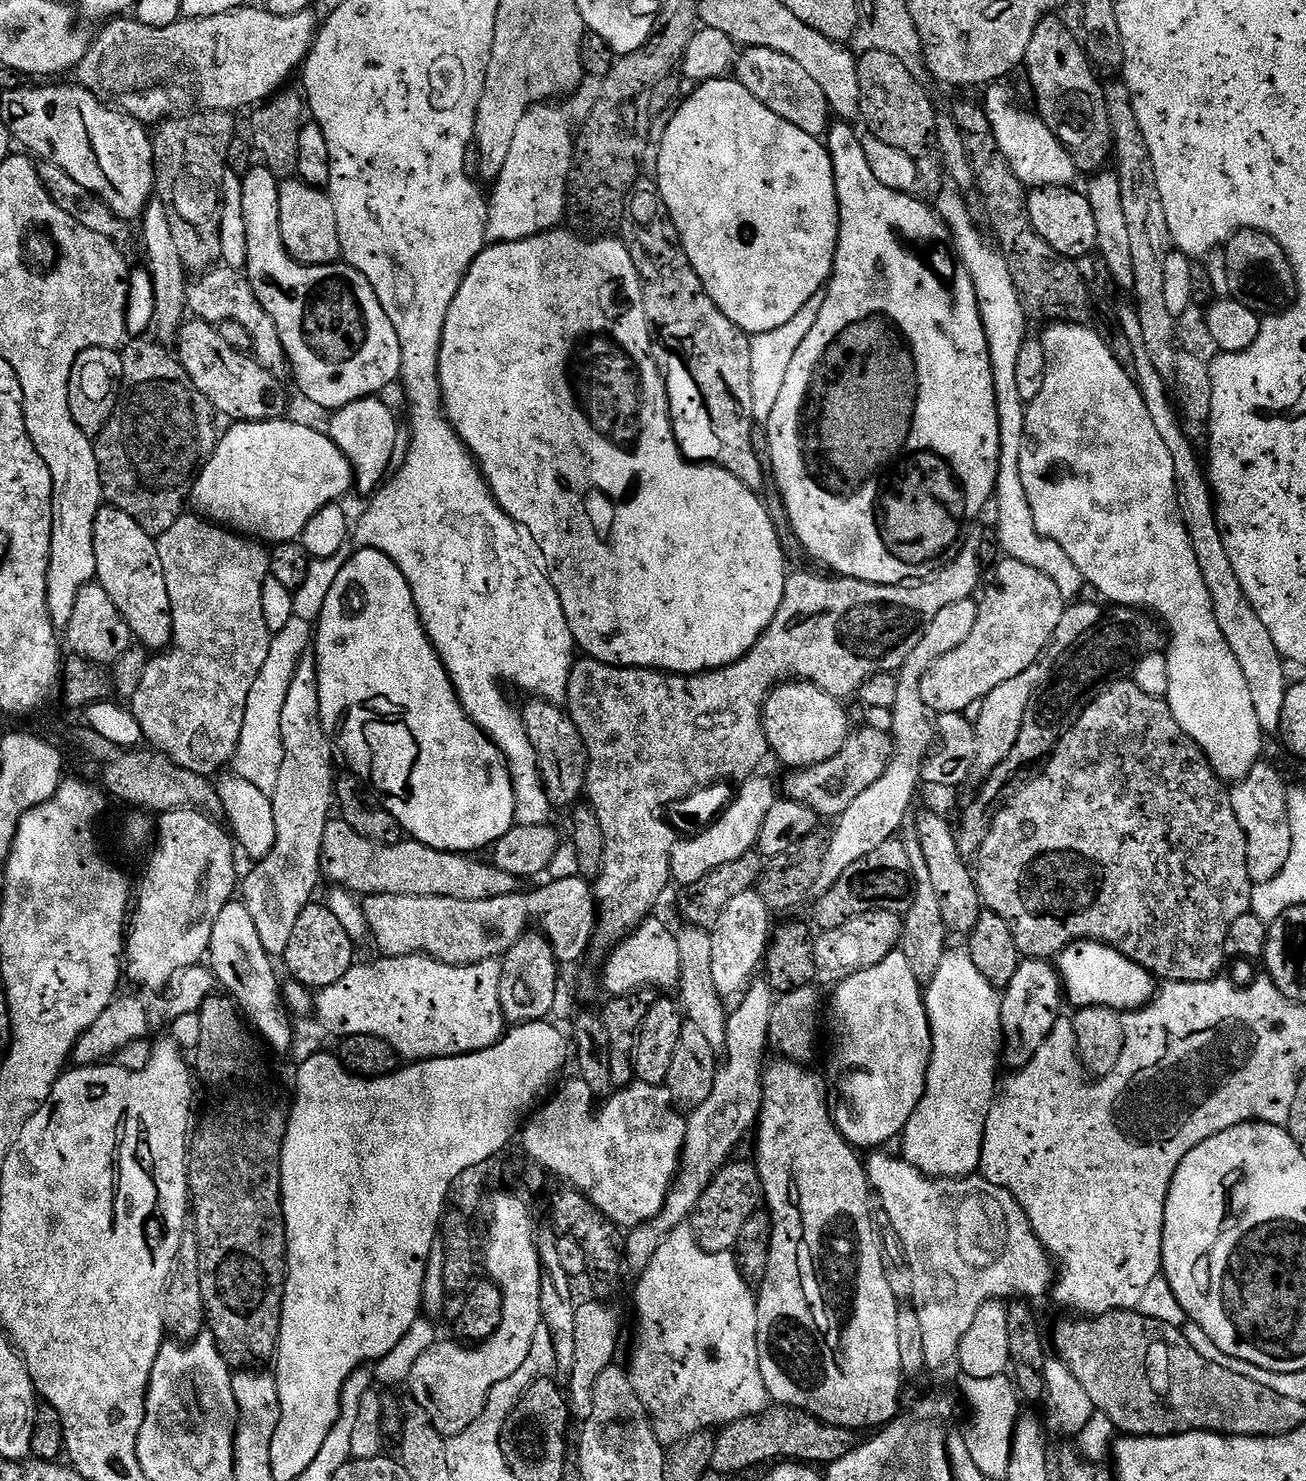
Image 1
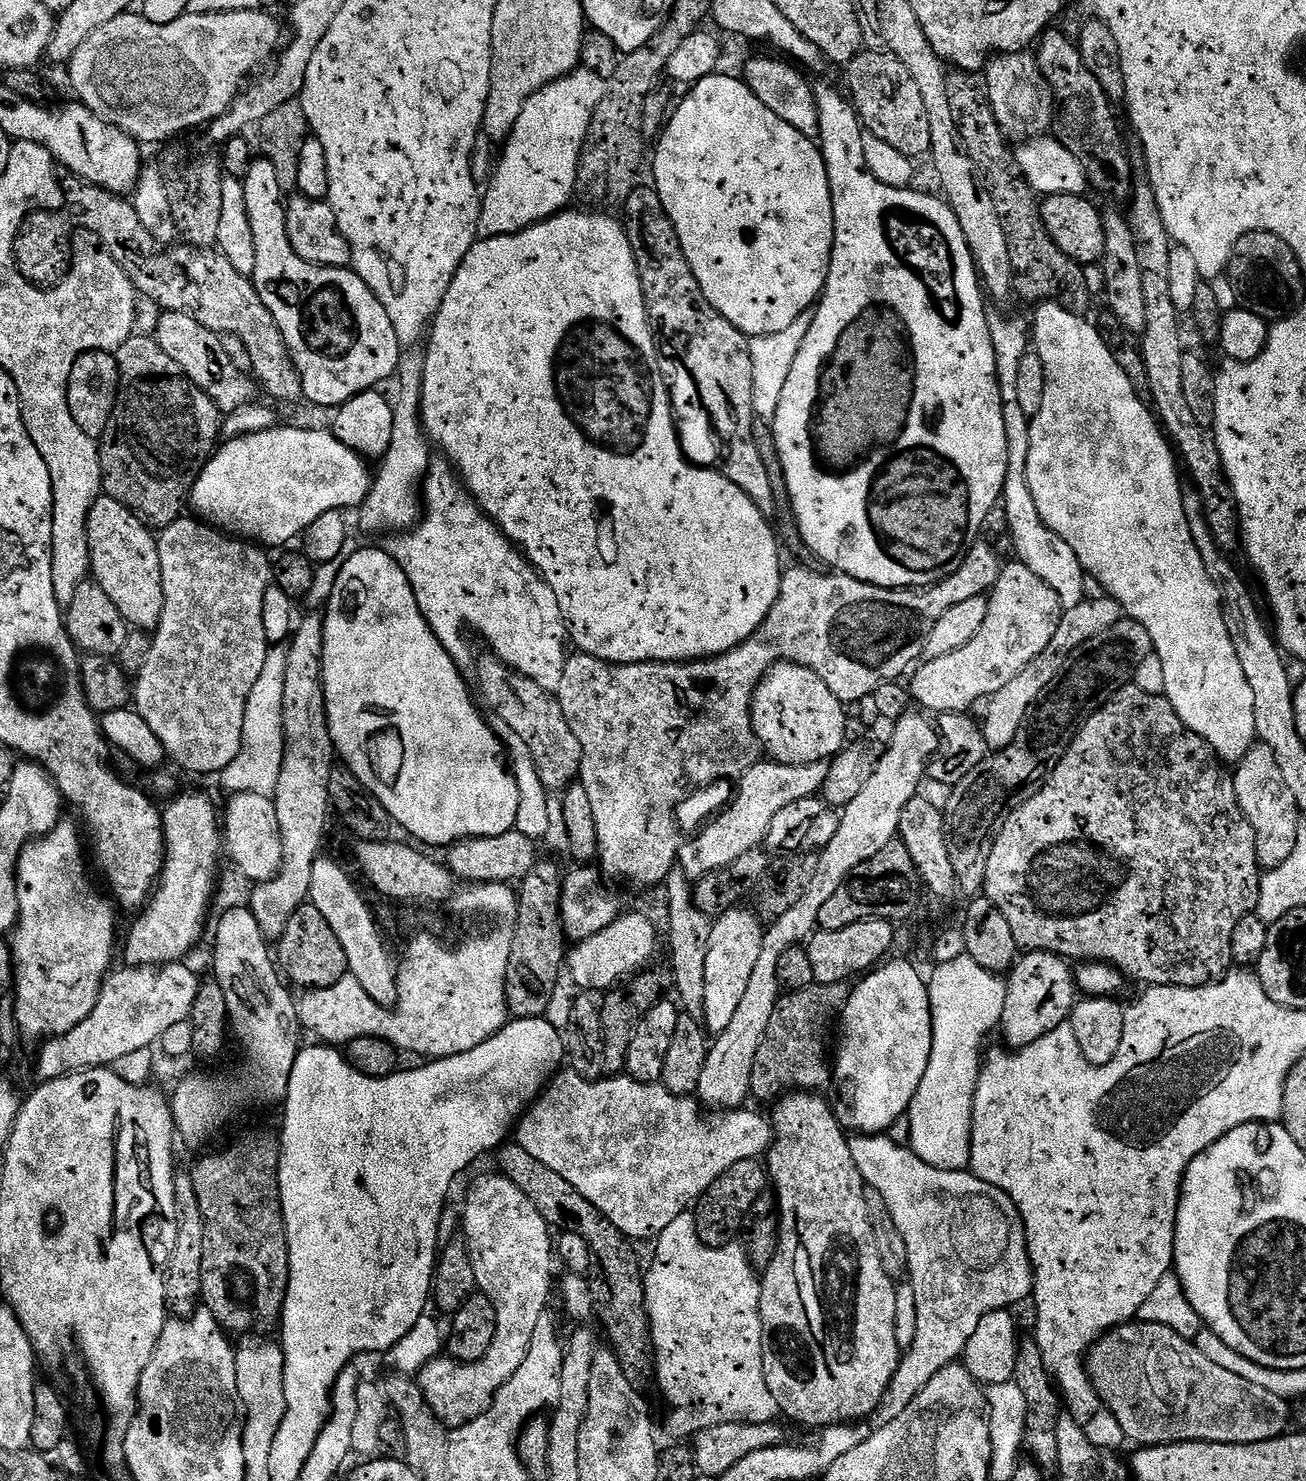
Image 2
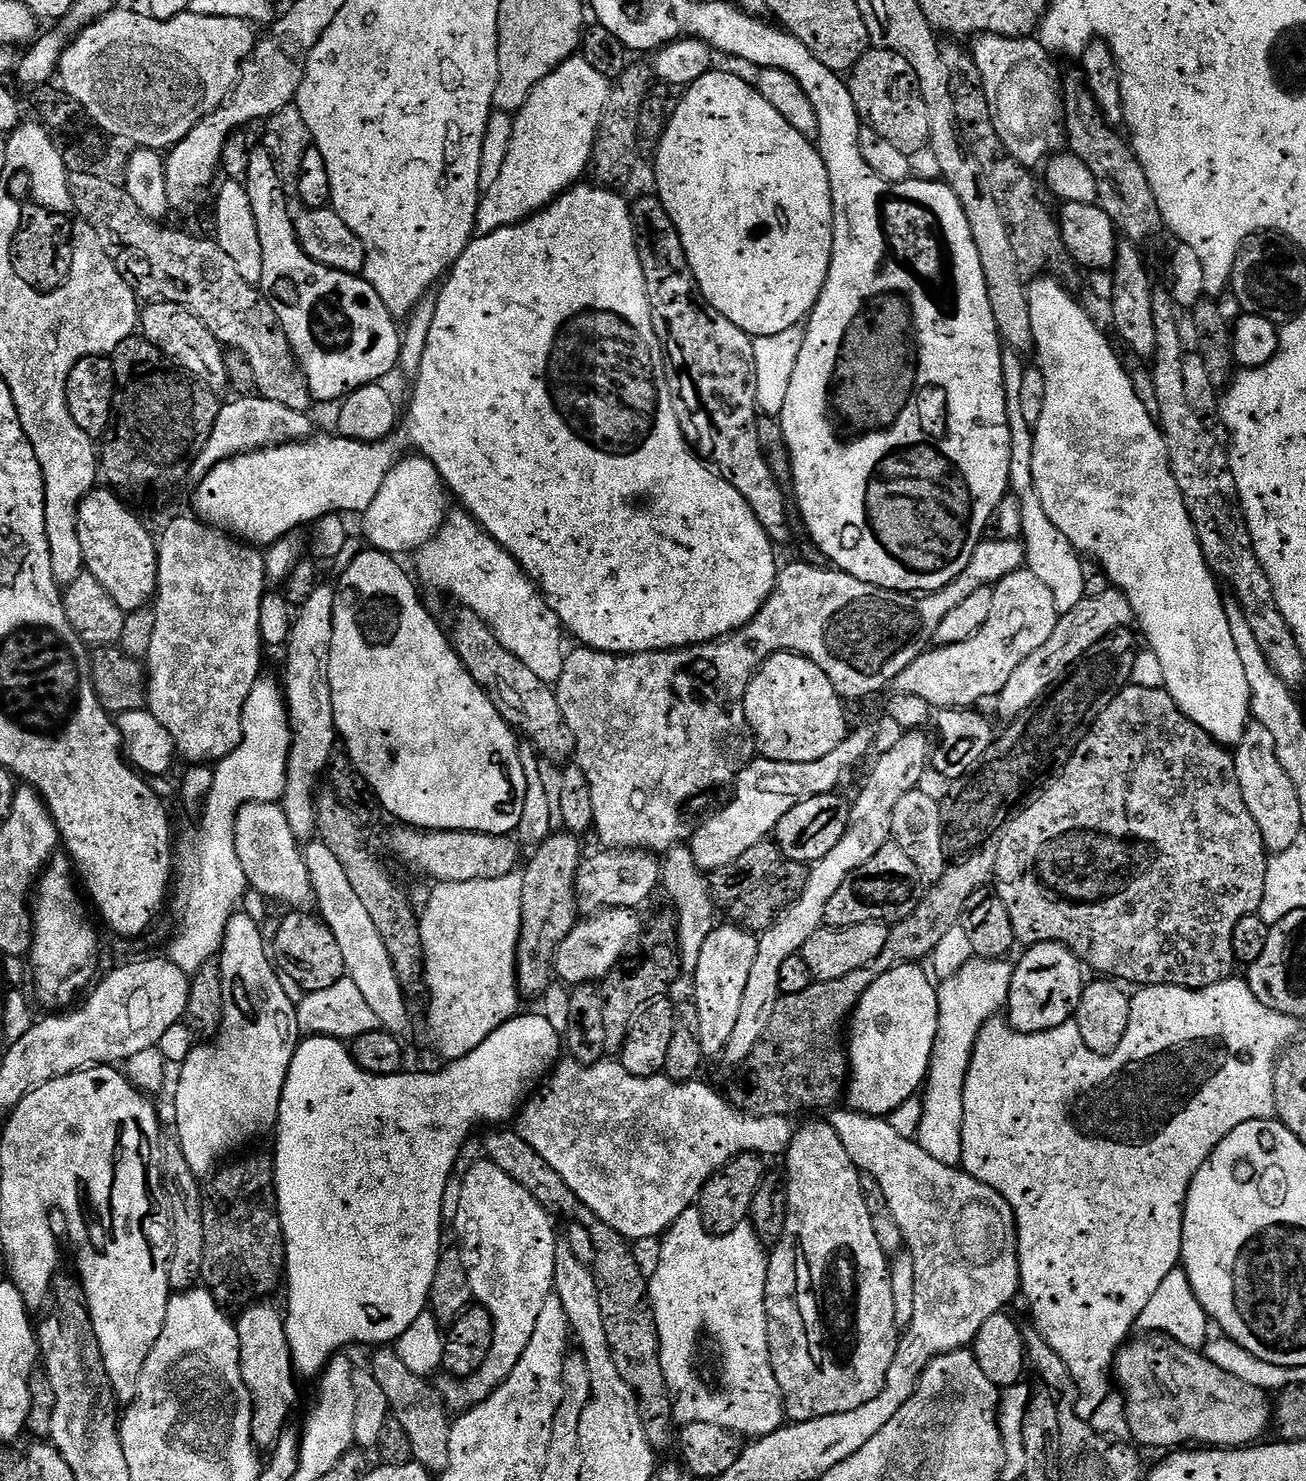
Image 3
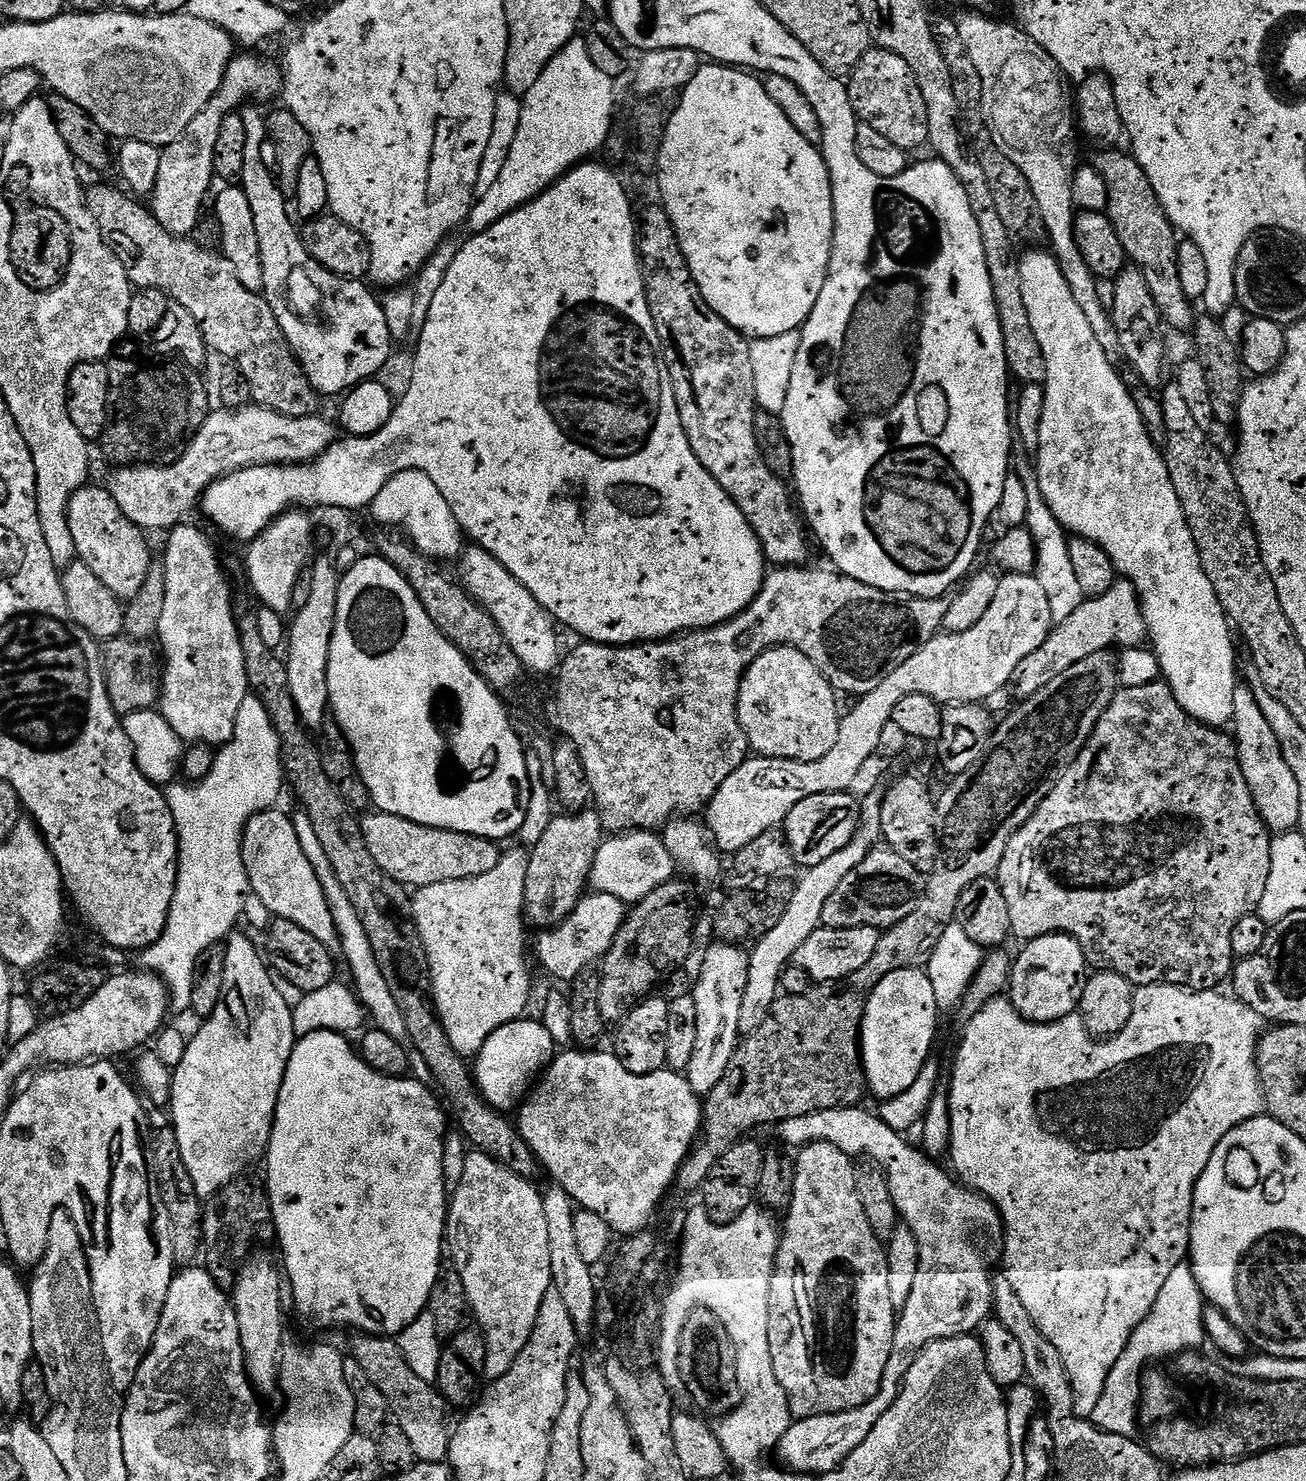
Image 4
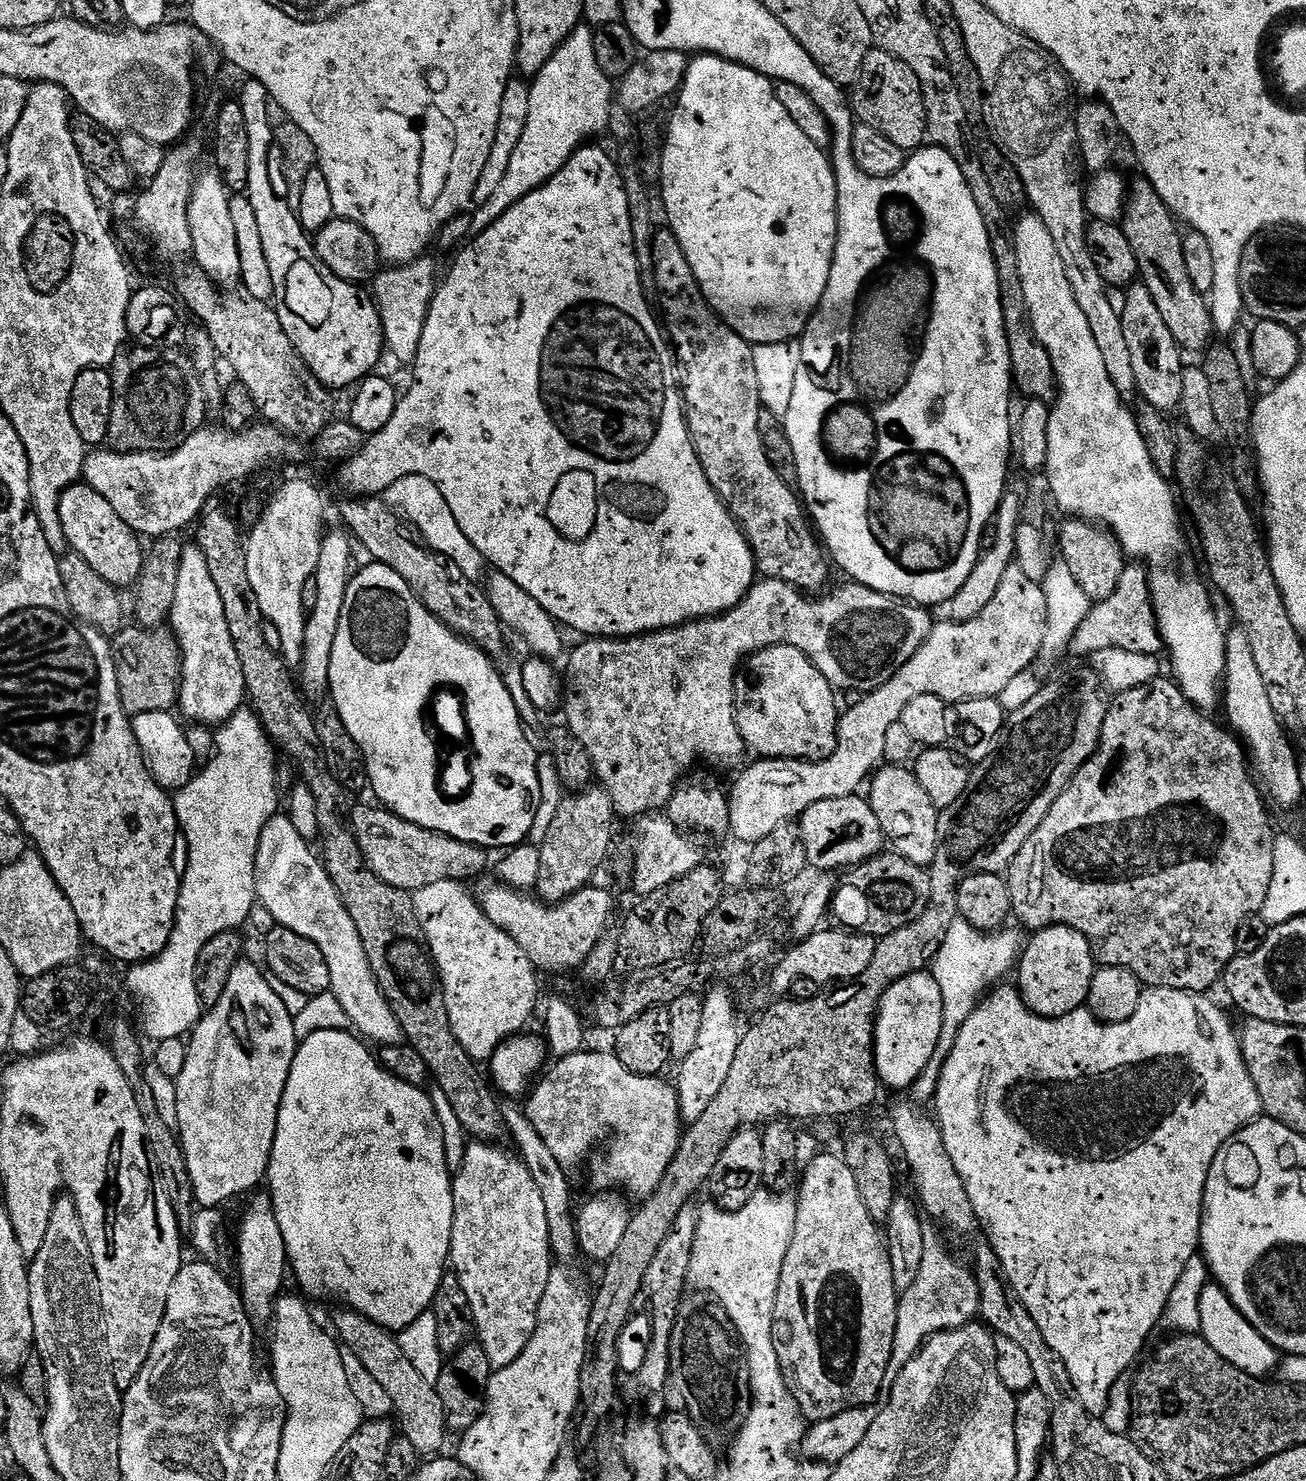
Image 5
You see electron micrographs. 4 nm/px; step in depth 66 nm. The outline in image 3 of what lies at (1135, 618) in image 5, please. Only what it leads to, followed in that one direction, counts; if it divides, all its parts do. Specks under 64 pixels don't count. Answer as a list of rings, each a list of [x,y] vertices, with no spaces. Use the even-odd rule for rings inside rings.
[[[1115,590],[1101,596],[1089,596],[1078,602],[1074,610],[1063,613],[1058,626],[1054,626],[1054,634],[1050,634],[1050,639],[1043,646],[1038,646],[1038,650],[1034,650],[1034,654],[1030,654],[1030,658],[1026,658],[1026,662],[1022,662],[1022,666],[1018,666],[1014,674],[1010,674],[1006,686],[1002,686],[1000,695],[996,697],[999,719],[1004,719],[1004,722],[1016,720],[1022,710],[1034,706],[1034,702],[1038,702],[1042,694],[1046,694],[1060,677],[1065,676],[1068,669],[1073,668],[1087,654],[1090,646],[1098,646],[1098,642],[1102,642],[1102,638],[1106,638],[1111,632],[1128,628],[1133,620],[1130,602]]]

